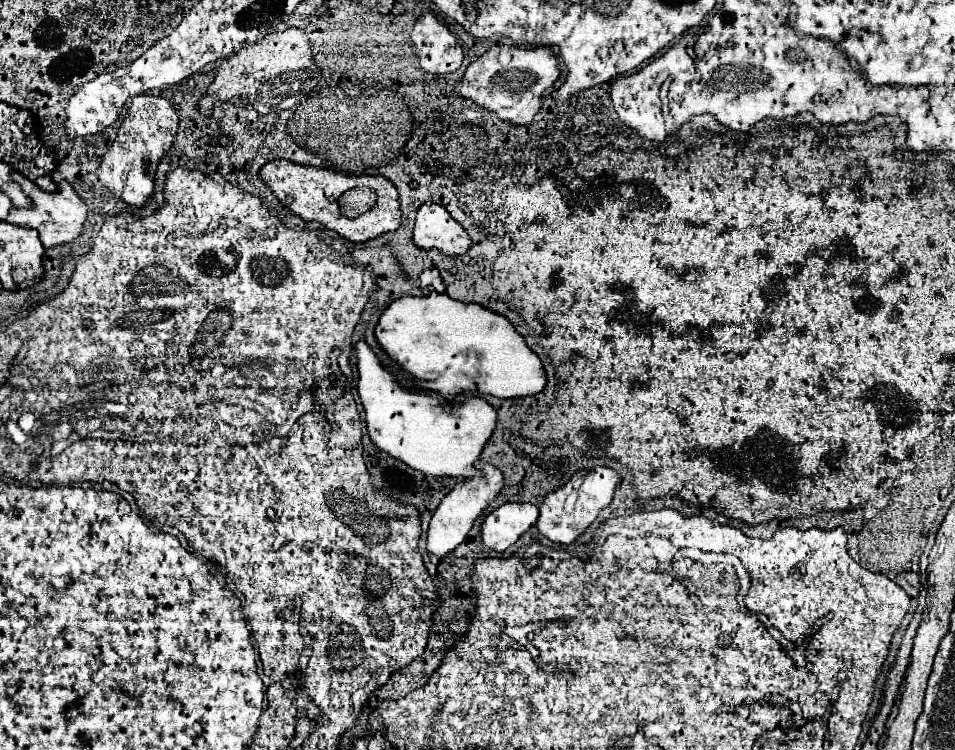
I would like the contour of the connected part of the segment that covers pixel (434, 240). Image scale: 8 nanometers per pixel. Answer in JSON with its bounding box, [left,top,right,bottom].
[415,205,471,255]

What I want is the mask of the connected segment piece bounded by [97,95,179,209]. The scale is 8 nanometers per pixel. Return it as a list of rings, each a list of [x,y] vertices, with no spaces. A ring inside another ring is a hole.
[[[153,95],[135,97],[131,101],[127,115],[123,117],[123,123],[117,131],[113,145],[109,147],[107,155],[103,157],[103,163],[97,169],[99,181],[113,193],[113,197],[125,201],[127,205],[135,209],[145,207],[155,189],[153,171],[157,169],[157,163],[173,145],[177,129],[179,129],[179,117],[175,107],[167,99]],[[145,159],[151,161],[149,167],[143,167]]]

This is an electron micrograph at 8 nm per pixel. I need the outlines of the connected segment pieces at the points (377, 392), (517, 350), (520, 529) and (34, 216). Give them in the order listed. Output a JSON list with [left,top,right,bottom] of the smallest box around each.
[[357,341,497,477],[375,293,547,399],[483,503,539,551],[9,171,87,249]]

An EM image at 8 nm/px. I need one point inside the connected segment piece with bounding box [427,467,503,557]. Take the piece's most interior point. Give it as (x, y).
(451, 523)

